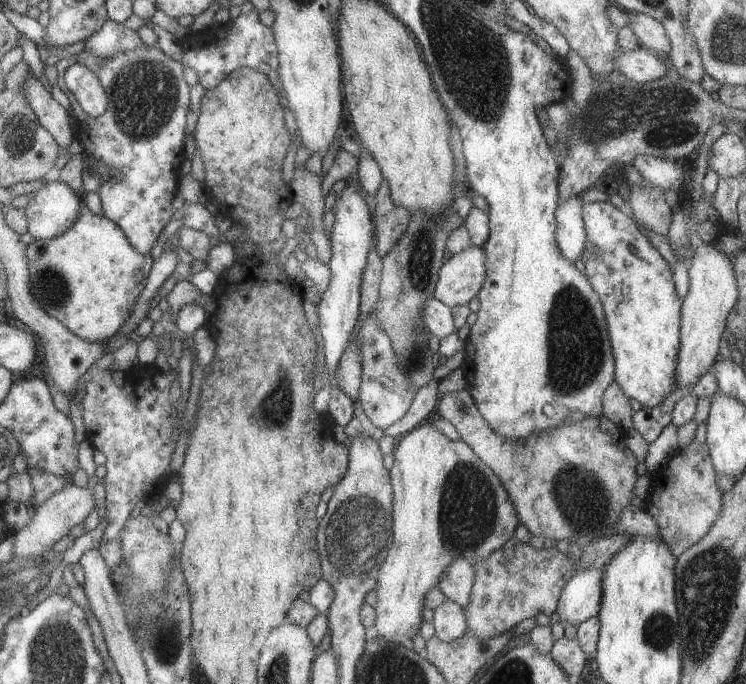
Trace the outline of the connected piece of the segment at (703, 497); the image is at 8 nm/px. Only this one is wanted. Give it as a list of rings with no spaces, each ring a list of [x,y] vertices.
[[[693,439],[688,446],[677,448],[667,461],[663,484],[653,484],[653,496],[648,494],[646,513],[659,528],[659,536],[676,559],[695,544],[719,516],[721,494],[715,482],[715,470],[706,443]]]

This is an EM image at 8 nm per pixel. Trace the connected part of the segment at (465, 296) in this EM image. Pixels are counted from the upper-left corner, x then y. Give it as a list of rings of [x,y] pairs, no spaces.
[[[476,246],[451,254],[438,270],[432,296],[450,309],[469,302],[483,284],[485,258],[483,248]]]

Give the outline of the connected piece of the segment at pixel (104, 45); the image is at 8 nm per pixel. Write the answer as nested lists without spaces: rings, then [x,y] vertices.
[[[107,18],[97,32],[84,40],[83,46],[89,54],[93,54],[97,58],[105,58],[105,56],[113,56],[117,52],[141,48],[144,44],[134,30]]]

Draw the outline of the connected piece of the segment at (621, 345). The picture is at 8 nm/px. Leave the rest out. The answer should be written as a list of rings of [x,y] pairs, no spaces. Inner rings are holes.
[[[610,202],[582,203],[582,219],[585,229],[584,248],[580,257],[583,276],[591,284],[603,308],[614,360],[614,381],[625,396],[637,400],[643,408],[653,408],[676,389],[675,364],[679,350],[682,300],[675,292],[671,268],[639,232],[635,221]]]

